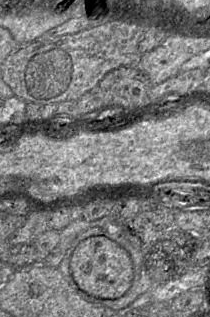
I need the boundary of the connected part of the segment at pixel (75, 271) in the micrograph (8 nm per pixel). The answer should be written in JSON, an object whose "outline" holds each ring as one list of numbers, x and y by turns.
{"outline":[[97,235,81,241,70,257,70,271,77,286,90,296,118,299,131,287,134,277,129,253,106,236]]}

